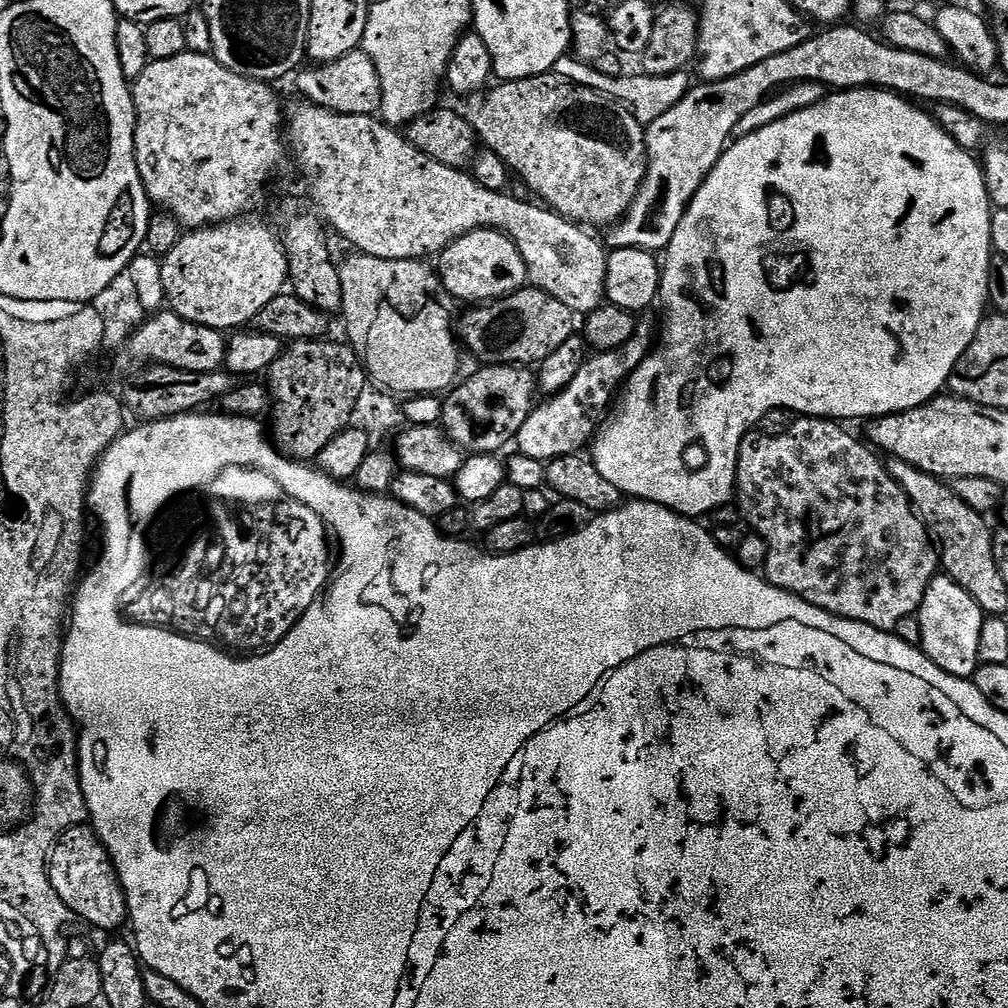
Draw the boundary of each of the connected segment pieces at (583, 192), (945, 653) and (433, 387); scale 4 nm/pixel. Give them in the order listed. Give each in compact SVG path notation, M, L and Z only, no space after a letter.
M544 72L540 76L531 76L521 80L505 80L489 87L487 91L479 97L480 105L473 112L470 112L472 129L476 131L476 139L485 149L492 151L505 163L509 173L514 174L533 192L533 197L539 198L553 212L564 216L574 224L592 226L588 224L604 224L611 226L622 216L627 216L628 207L634 202L634 198L640 189L640 183L646 178L648 169L648 147L646 146L646 128L640 124L638 118L632 113L630 107L620 103L618 99L605 96L601 92L595 92L593 89L580 87L577 84L569 83L564 77L558 77L555 73Z
M938 574L926 586L926 598L922 598L922 606L918 613L922 638L920 648L946 674L954 674L967 680L980 667L978 654L978 638L982 634L982 622L986 619L985 612L954 582L947 574Z
M363 254L351 255L339 265L342 319L348 327L347 343L364 365L369 381L376 388L400 398L447 393L461 375L462 348L454 331L454 316L452 320L447 306L440 301L442 285L437 269L424 260L383 260Z

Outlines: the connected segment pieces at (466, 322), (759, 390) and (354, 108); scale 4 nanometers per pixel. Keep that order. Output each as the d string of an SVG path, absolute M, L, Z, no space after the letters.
M525 286L500 300L480 302L458 320L463 347L477 356L481 365L508 364L539 366L578 328L577 313L540 288Z
M879 88L836 90L825 95L824 99L814 106L810 106L806 110L798 110L798 114L790 114L770 126L762 126L762 130L758 130L754 134L746 134L746 138L741 140L732 140L724 149L720 161L714 166L714 170L710 170L710 174L694 194L674 238L668 243L666 249L668 264L666 260L666 267L660 274L660 294L658 297L659 303L661 305L664 303L664 333L661 336L659 333L658 343L638 366L638 370L634 370L623 385L622 395L619 397L619 400L621 399L620 412L612 410L607 413L606 419L601 423L590 445L591 462L611 485L618 488L621 494L637 500L652 500L655 504L661 504L675 512L681 512L682 515L689 518L704 518L733 499L736 491L736 467L738 466L740 443L744 441L749 432L759 425L760 420L770 410L789 408L793 414L799 414L804 418L823 418L837 422L861 420L864 422L869 418L889 416L895 412L905 412L914 406L922 406L933 396L939 396L945 391L958 358L962 358L966 346L970 346L978 326L984 321L986 309L989 307L987 275L990 274L990 262L993 256L990 222L992 221L994 205L988 199L981 161L973 153L962 150L962 146L958 146L958 142L954 142L954 138L950 138L950 134L946 134L946 130L942 130L942 126L938 126L936 119L925 109L923 112L920 108L923 107L917 106L911 99Z
M362 50L346 54L325 64L313 63L304 66L295 73L296 88L301 97L312 104L322 106L338 114L358 114L359 116L376 116L382 102L382 82L374 62Z

